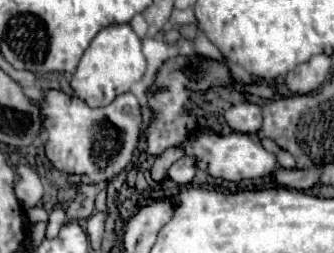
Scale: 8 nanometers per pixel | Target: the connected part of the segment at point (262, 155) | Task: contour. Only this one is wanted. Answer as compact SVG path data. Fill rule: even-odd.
M203 129L201 135L189 137L183 143L183 147L185 147L187 155L193 155L197 159L199 169L205 167L209 171L209 175L221 177L225 181L245 181L245 179L267 177L277 167L275 155L269 153L267 149L263 149L261 143L257 143L255 139L251 139L245 133L231 133L231 135L219 137L215 133L209 133L209 129Z

